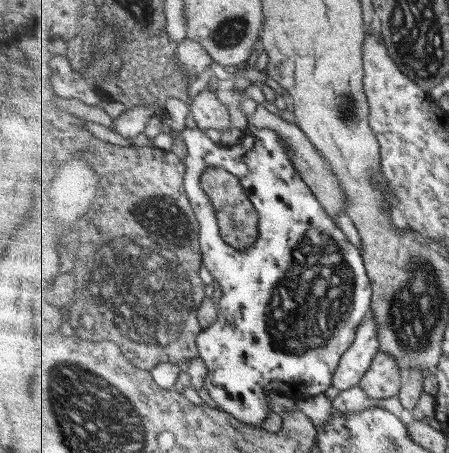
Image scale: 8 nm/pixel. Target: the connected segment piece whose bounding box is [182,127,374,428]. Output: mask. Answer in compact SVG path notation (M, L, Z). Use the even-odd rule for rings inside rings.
M199 127L184 128L182 136L187 151L184 186L198 216L203 263L222 291L217 305L217 321L204 329L197 340L200 358L209 369L205 388L217 408L249 426L260 428L272 412L267 394L279 392L299 402L327 392L333 384L341 357L354 345L359 324L371 312L374 290L362 250L351 242L319 202L306 179L295 168L287 144L275 130L251 127L244 134L244 139L232 146L213 142ZM216 168L228 170L240 180L260 215L258 240L248 251L231 247L221 237L211 198L202 186L203 173Z

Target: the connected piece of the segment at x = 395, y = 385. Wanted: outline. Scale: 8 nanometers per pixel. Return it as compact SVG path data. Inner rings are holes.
M380 351L358 385L371 398L381 400L381 398L391 398L395 394L399 396L405 378L393 355Z

